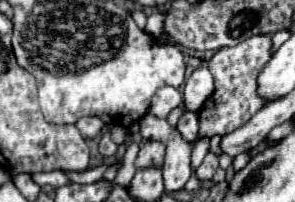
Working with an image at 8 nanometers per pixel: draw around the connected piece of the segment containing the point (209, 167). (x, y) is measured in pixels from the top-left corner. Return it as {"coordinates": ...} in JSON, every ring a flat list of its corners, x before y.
{"coordinates":[[209,152,209,154,203,158,201,166,195,170,195,176,197,176,199,180,211,180,217,168,219,168,219,162,217,162,217,154]]}

